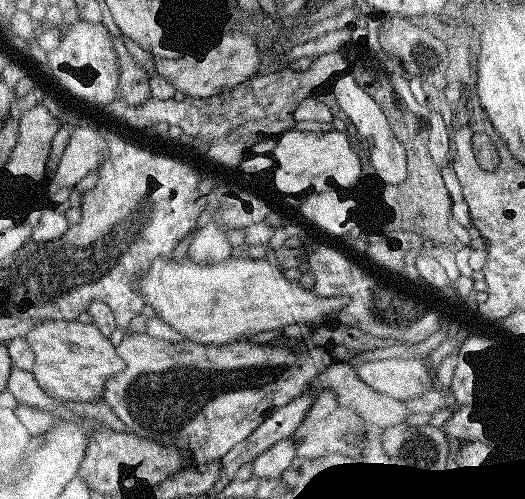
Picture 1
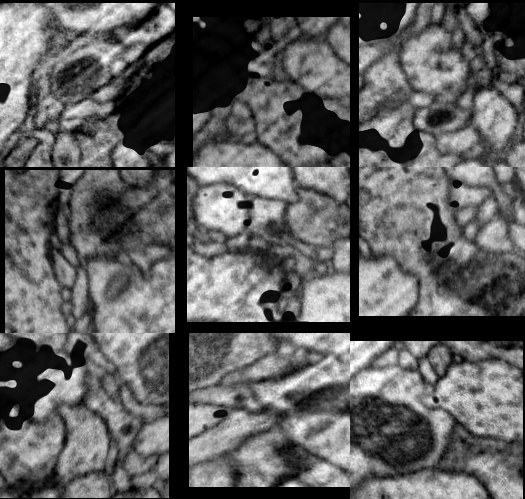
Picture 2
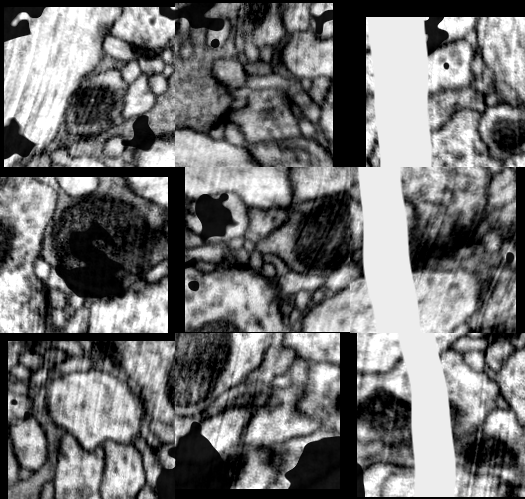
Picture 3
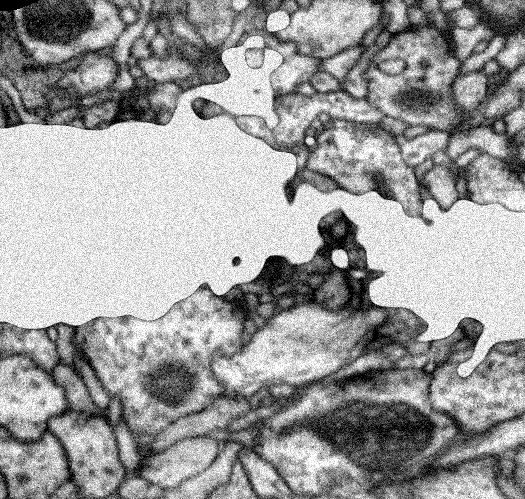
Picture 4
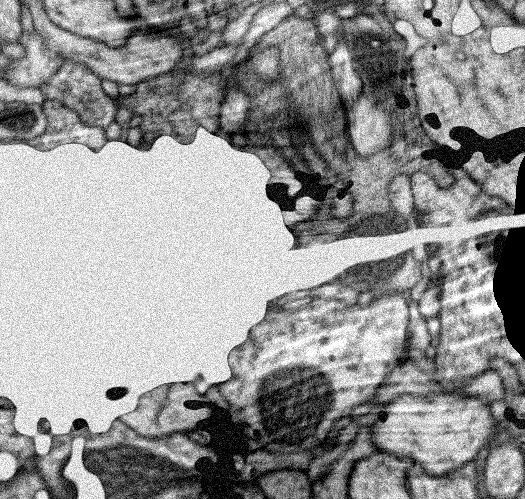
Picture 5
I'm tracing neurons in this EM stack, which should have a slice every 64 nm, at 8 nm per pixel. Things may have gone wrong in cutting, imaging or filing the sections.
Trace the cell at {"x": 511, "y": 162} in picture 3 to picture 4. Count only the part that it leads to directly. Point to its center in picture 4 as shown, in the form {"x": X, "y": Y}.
{"x": 413, "y": 151}

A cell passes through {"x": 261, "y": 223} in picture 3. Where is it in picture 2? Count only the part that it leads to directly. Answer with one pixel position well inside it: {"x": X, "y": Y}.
{"x": 266, "y": 216}

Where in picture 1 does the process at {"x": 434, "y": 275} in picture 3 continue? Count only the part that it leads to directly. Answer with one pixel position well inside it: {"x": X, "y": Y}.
{"x": 229, "y": 303}

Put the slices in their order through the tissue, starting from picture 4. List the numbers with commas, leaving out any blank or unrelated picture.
4, 1, 2, 5, 3

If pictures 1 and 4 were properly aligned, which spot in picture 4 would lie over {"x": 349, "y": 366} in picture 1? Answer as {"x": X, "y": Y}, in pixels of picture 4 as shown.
{"x": 225, "y": 442}

